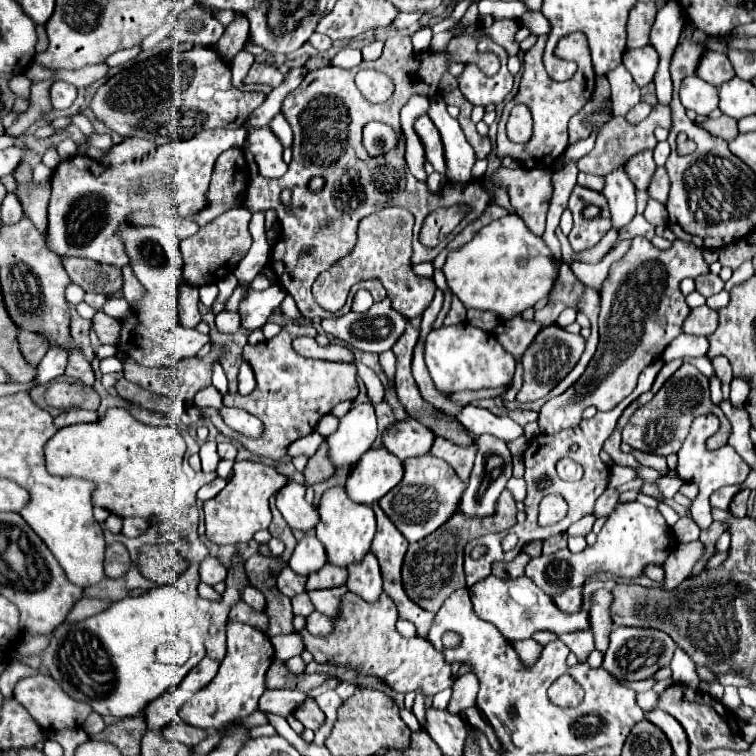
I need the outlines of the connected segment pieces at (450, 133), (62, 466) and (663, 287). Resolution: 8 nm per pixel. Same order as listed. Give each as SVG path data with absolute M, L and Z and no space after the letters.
M443 96L429 98L429 112L427 116L437 126L443 150L445 150L445 164L447 164L447 178L453 182L469 182L471 180L472 166L475 164L475 154L467 142L459 126L455 126L455 118L449 116L447 104Z
M109 408L105 416L93 424L73 424L57 430L57 434L45 444L45 458L47 472L53 476L75 476L97 482L95 504L111 514L121 518L137 516L161 524L151 526L159 528L153 544L173 544L181 556L189 560L191 566L175 586L189 598L197 598L197 586L201 582L199 564L209 556L209 550L198 534L196 494L217 474L196 472L183 465L187 447L175 428L175 418L177 410L175 416L167 416L167 426L147 426L135 420L125 408Z
M633 238L627 254L611 264L609 276L603 282L601 292L601 314L599 314L599 346L585 374L579 378L575 386L571 386L565 394L549 400L539 412L539 428L543 434L557 434L565 428L573 428L581 422L581 414L585 408L595 406L597 410L615 408L627 394L631 394L637 386L637 376L655 360L661 358L663 350L671 344L673 338L681 334L681 324L687 318L689 306L685 304L685 296L679 290L679 282L683 278L697 278L709 272L709 264L703 258L703 249L679 239L673 242L669 252L655 248L647 238Z

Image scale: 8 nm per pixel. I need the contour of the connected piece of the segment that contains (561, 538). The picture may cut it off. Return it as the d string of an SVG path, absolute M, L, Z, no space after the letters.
M557 534L543 542L543 554L553 554L561 548L567 548L567 534Z

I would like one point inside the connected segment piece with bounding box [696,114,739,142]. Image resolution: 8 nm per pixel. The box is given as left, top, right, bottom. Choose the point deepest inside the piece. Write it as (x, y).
(725, 127)

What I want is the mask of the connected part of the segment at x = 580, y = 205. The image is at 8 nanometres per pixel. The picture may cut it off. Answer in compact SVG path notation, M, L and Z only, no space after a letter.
M577 184L569 196L567 208L573 214L573 230L569 234L573 252L597 246L599 240L611 230L611 212L603 194Z

